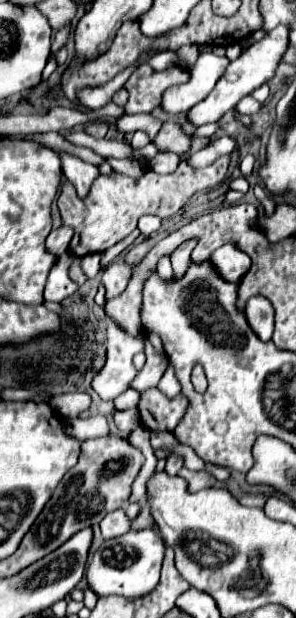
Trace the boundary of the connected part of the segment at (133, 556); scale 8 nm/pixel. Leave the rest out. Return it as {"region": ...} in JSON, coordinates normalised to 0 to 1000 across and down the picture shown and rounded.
{"region":[[[480,858],[473,864],[426,861],[399,871],[358,874],[311,900],[311,909],[291,919],[291,939],[297,951],[324,958],[331,964],[426,964],[426,968],[473,968],[480,961],[500,961],[541,935],[541,916],[547,916],[547,896],[554,880],[527,858]]]}

